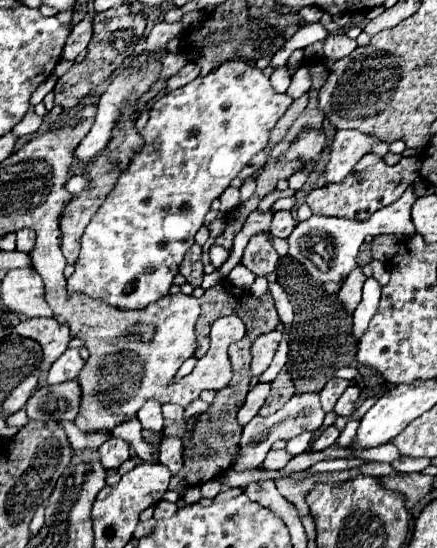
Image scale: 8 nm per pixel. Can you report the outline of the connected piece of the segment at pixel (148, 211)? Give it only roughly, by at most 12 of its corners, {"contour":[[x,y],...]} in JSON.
{"contour":[[224,62],[160,96],[68,294],[168,294],[292,98]]}

